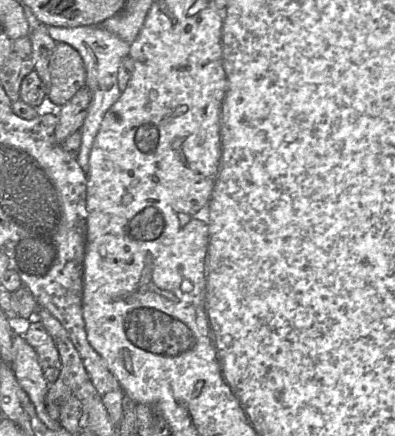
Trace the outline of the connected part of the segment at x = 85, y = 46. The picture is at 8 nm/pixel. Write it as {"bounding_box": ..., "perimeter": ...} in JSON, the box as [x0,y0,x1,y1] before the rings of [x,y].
{"bounding_box":[47,25,130,173],"perimeter":[[[100,25],[80,26],[74,28],[48,26],[47,31],[56,42],[63,42],[76,49],[84,61],[87,78],[86,87],[91,91],[92,100],[80,132],[82,142],[77,162],[84,173],[89,171],[89,159],[94,139],[97,136],[101,123],[107,111],[120,98],[118,87],[118,70],[122,59],[129,56],[130,44],[114,33],[100,27]]]}

